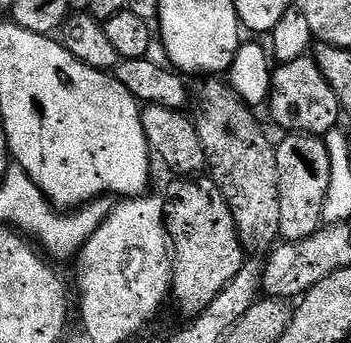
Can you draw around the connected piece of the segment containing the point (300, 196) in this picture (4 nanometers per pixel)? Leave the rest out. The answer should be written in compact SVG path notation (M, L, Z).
M288 132L283 137L281 142L275 143L278 156L278 200L282 204L280 237L285 242L297 242L298 240L306 240L308 236L314 236L314 232L318 232L324 222L326 192L330 192L330 152L326 152L323 137L315 134Z

